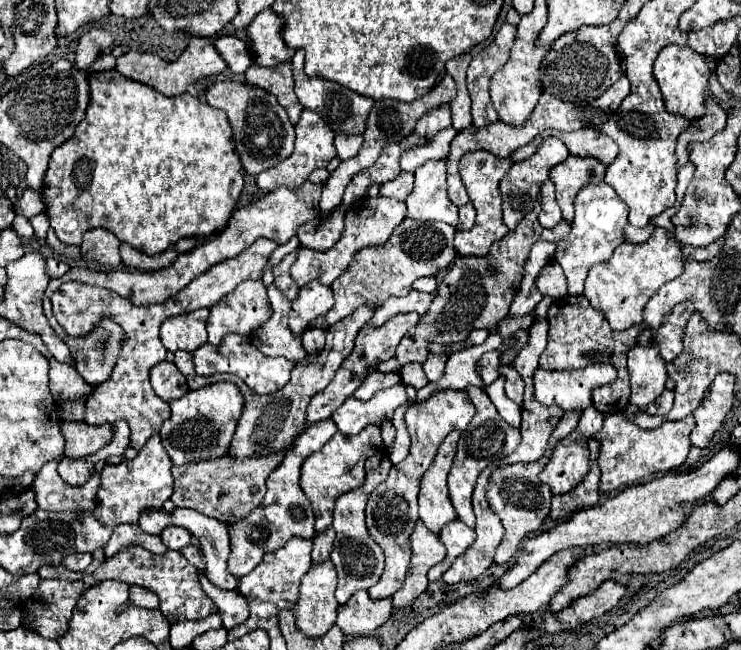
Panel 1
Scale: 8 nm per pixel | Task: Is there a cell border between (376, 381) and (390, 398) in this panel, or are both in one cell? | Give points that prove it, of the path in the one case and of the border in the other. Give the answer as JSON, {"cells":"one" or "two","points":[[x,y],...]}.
{"cells":"two","points":[[355,396],[358,400],[366,401],[372,399],[379,391],[388,389],[389,387],[393,387],[393,385],[402,382]]}

